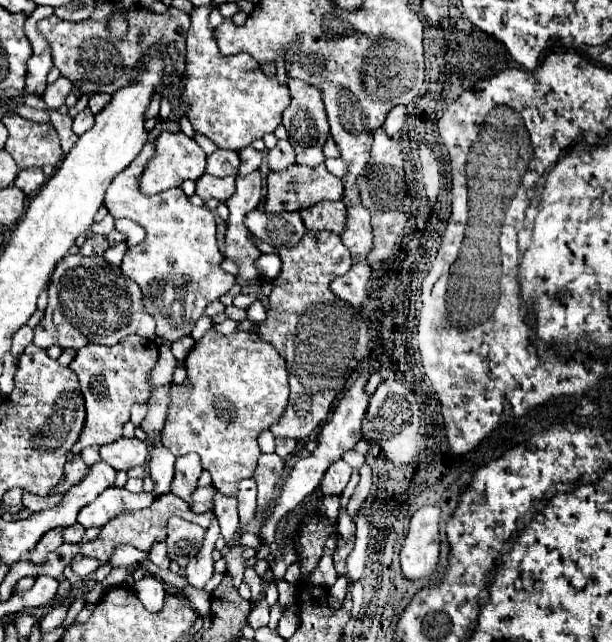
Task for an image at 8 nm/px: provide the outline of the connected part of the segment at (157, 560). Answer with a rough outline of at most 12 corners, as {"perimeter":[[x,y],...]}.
{"perimeter":[[166,540],[154,542],[148,560],[158,568],[168,570]]}

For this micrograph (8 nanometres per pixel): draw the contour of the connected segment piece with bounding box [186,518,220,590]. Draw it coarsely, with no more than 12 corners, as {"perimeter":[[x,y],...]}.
{"perimeter":[[214,518],[200,552],[188,562],[186,578],[204,588],[214,574],[212,550],[220,536]]}

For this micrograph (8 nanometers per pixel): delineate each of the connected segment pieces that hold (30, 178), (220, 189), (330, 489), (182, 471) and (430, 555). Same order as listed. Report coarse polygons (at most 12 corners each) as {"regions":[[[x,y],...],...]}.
{"regions":[[[42,168],[20,170],[16,186],[34,194],[46,182]],[[204,174],[196,194],[208,202],[226,202],[234,192],[234,178]],[[332,462],[320,482],[324,494],[342,494],[352,468]],[[196,454],[178,456],[170,492],[192,502],[202,474]],[[440,510],[414,512],[400,548],[402,572],[428,578],[438,566]]]}

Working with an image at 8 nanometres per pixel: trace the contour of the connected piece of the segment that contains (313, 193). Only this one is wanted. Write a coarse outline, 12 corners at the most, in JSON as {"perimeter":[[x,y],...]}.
{"perimeter":[[324,164],[268,174],[264,210],[300,212],[342,200]]}

